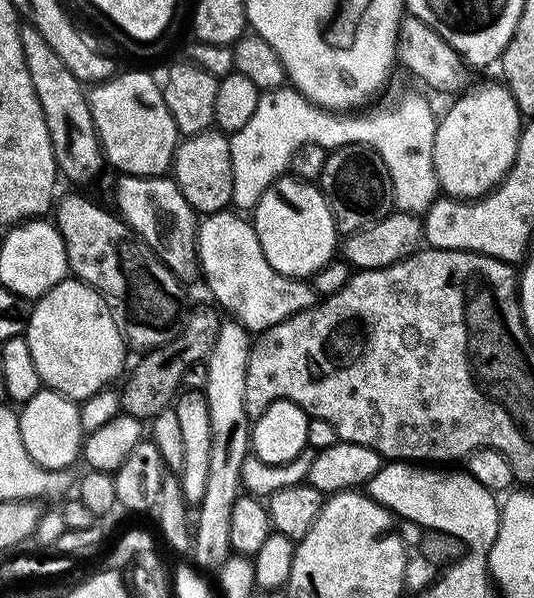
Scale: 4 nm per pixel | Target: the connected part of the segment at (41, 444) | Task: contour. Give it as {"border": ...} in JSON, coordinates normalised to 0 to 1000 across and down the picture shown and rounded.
{"border":[[[79,649],[36,681],[37,721],[41,742],[49,742],[49,756],[56,756],[56,769],[88,786],[124,786],[140,781],[140,773],[154,759],[154,741],[161,721],[150,707],[150,681],[122,659],[105,652]]]}

